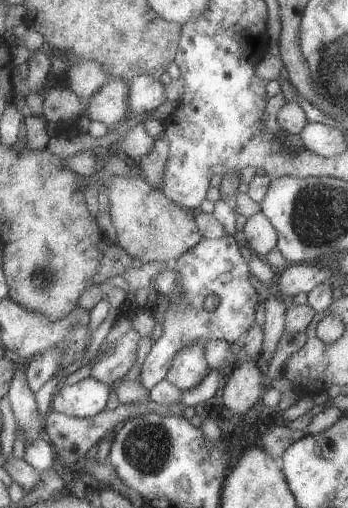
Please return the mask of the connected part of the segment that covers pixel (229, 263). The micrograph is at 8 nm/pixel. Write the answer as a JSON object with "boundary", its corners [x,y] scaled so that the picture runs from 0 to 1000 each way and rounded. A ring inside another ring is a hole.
{"boundary":[[[652,461],[624,470],[589,469],[494,518],[514,541],[526,585],[489,598],[468,616],[468,656],[408,719],[402,748],[425,768],[477,746],[497,703],[526,683],[601,669],[641,667],[658,675],[690,671],[736,636],[744,583],[721,561],[716,522],[687,496],[681,478],[667,463]],[[603,577],[624,581],[632,591],[618,612],[595,612],[583,604],[583,593]]]}

